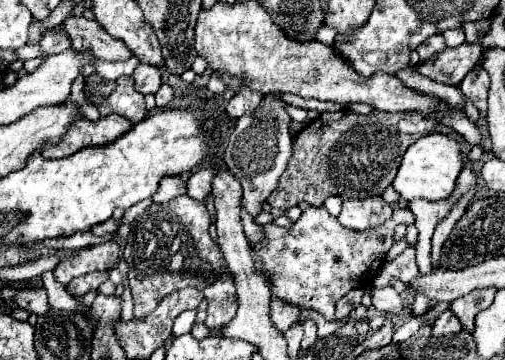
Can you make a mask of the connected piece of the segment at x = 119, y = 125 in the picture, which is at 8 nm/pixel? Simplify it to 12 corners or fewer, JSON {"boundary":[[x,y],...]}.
{"boundary":[[117,114],[71,124],[45,158],[65,158],[81,148],[111,144],[133,128]]}

